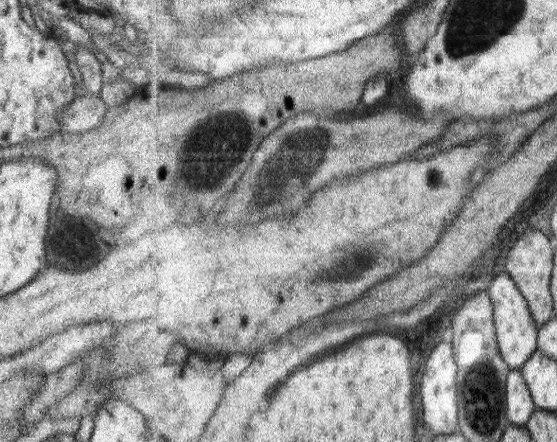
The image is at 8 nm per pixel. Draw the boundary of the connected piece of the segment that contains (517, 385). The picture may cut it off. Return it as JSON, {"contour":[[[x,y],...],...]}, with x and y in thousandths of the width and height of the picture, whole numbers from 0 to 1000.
{"contour":[[[921,835],[912,853],[914,860],[914,948],[923,957],[923,962],[946,962],[953,950],[962,930],[971,921],[961,907],[961,896],[957,894],[953,873],[943,853],[937,835]]]}

